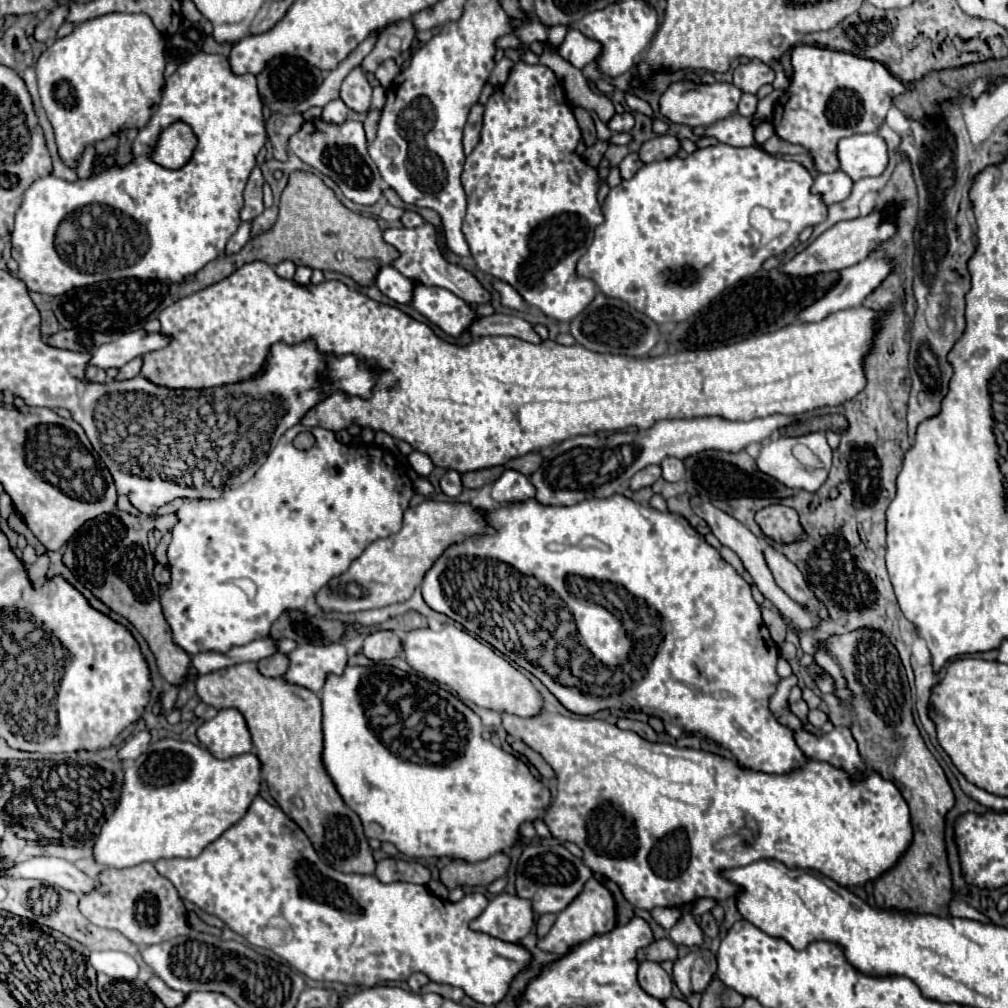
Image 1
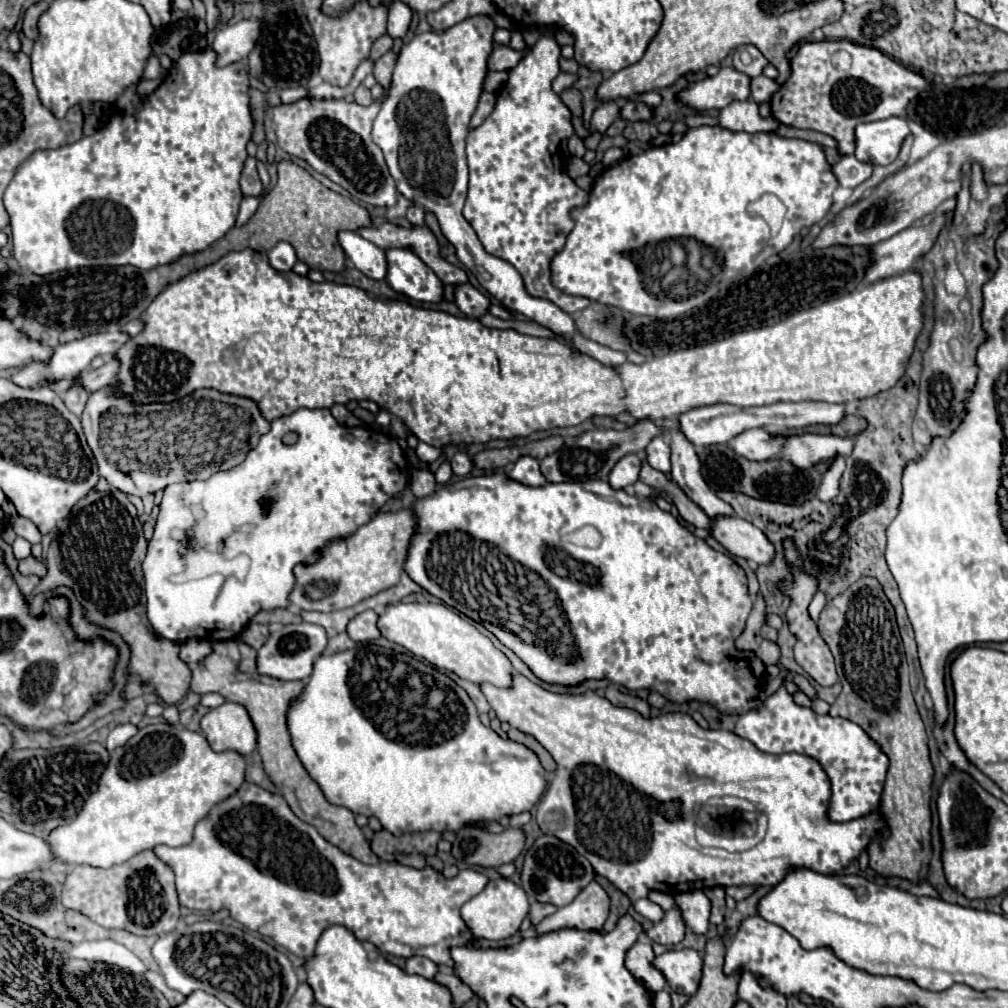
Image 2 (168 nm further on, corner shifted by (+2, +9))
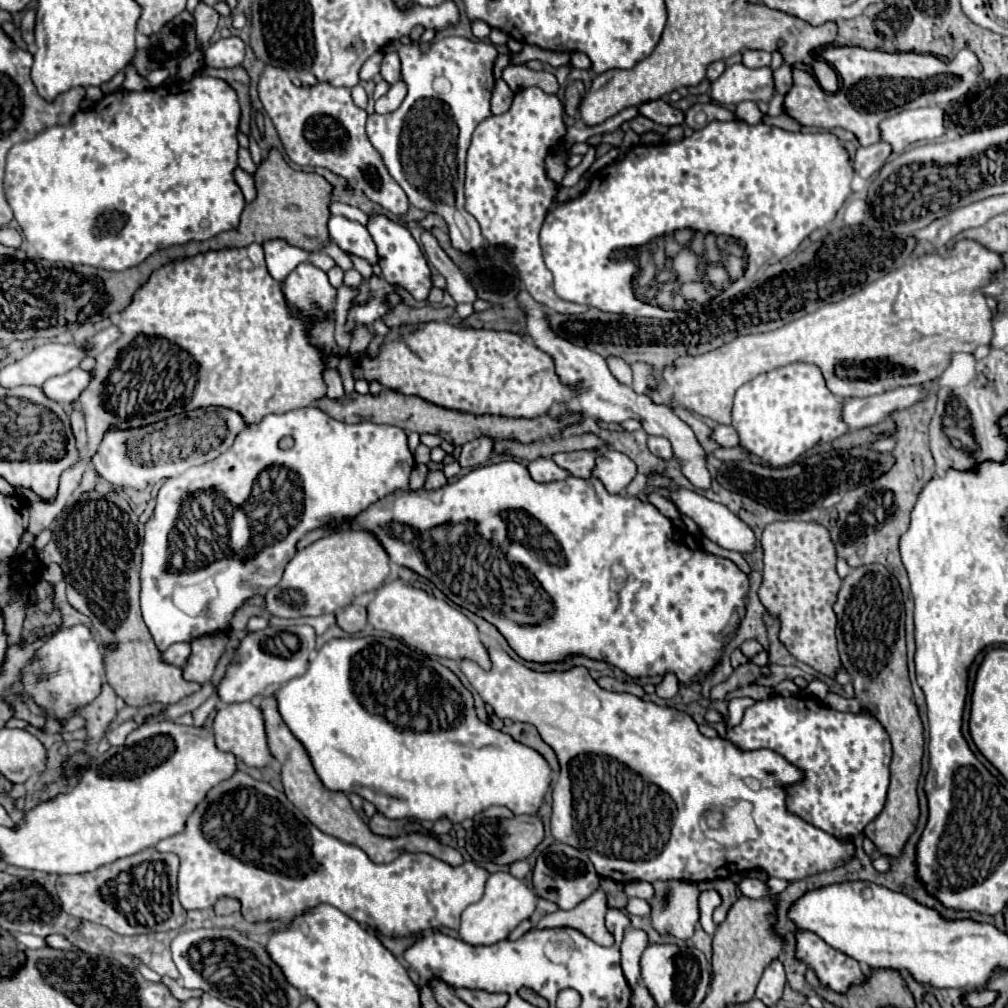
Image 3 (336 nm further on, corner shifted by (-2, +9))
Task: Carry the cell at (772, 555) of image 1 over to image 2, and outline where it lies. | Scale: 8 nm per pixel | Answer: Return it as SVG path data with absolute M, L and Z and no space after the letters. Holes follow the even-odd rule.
M738 516L710 518L710 534L734 556L740 556L754 564L772 562L774 548L768 538L756 526Z

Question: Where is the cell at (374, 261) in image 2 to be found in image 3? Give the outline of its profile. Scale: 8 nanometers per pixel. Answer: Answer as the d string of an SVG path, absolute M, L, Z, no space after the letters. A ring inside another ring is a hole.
M332 216L330 224L330 238L346 252L354 254L358 258L364 258L368 264L378 264L378 254L376 254L376 244L370 236L370 232L356 222L346 220L344 216Z

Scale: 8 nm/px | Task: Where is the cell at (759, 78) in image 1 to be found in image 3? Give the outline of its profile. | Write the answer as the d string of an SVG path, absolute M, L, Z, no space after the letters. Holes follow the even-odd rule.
M744 50L742 52L742 64L748 68L762 68L770 66L770 54L764 50Z

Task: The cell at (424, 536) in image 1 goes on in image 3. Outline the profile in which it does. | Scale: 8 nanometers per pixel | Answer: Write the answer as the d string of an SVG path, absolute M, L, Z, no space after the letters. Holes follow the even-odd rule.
M348 528L312 542L296 552L288 562L284 576L276 588L266 594L268 614L280 618L320 616L338 612L354 602L354 598L378 590L390 576L390 558L382 542L364 528Z

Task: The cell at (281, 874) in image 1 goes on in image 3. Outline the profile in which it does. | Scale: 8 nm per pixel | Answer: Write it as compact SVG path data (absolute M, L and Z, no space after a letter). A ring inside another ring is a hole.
M236 772L232 780L218 784L196 806L186 822L186 830L156 844L158 852L172 852L180 858L178 898L186 910L212 908L218 898L234 898L242 904L242 916L248 922L280 920L290 926L296 916L318 904L332 904L362 926L368 926L384 936L402 938L430 930L458 930L460 914L468 904L474 904L484 894L488 872L474 862L448 866L430 854L402 852L390 864L374 864L352 844L320 832L306 816L270 784L254 780L244 772Z

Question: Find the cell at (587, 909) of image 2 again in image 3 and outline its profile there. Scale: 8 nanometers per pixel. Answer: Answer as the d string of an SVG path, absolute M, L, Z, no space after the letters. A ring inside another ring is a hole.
M596 890L586 900L582 900L572 910L556 910L552 914L546 914L536 928L562 928L570 926L580 930L584 936L594 940L600 946L612 946L614 938L606 928L604 916L608 910L608 900L602 890Z

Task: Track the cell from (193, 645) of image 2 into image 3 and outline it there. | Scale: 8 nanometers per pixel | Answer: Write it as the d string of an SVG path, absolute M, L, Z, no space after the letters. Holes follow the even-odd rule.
M186 642L184 644L172 644L172 648L168 648L166 652L162 652L162 658L168 664L184 666L188 662L188 658L190 658L190 652L192 652L192 648Z

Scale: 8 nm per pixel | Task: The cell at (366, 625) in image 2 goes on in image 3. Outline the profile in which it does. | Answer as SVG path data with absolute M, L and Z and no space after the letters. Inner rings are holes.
M350 604L348 608L344 608L342 612L338 612L338 626L348 632L348 634L358 634L366 628L368 624L368 612L366 606L358 606L358 604Z

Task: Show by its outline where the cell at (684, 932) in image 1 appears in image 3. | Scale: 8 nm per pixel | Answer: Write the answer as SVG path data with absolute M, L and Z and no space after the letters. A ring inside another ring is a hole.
M708 890L708 892L702 892L700 894L700 900L698 900L698 906L700 906L700 926L704 928L704 932L714 932L714 922L712 922L712 912L714 908L720 906L720 894L714 892L714 890Z

